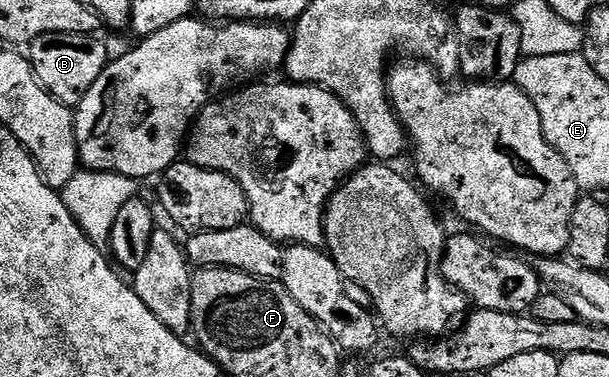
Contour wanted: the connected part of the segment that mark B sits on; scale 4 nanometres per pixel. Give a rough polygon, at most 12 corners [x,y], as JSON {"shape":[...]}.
{"shape":[[93,34],[29,43],[37,80],[72,108],[107,67]]}

